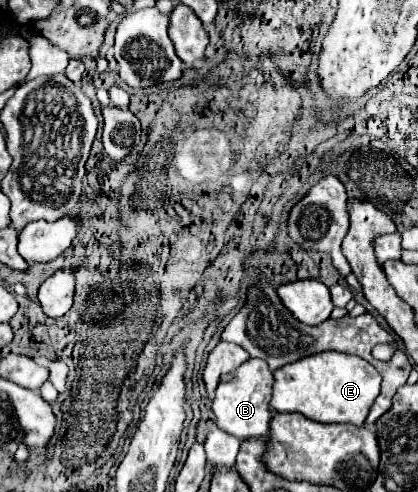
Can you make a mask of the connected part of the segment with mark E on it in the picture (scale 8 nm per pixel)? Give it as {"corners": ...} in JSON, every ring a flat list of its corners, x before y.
{"corners":[[326,350,274,370,270,404,276,412,300,412,316,422,348,422,362,426,374,398,380,392,380,382,382,376,368,360,346,352]]}

